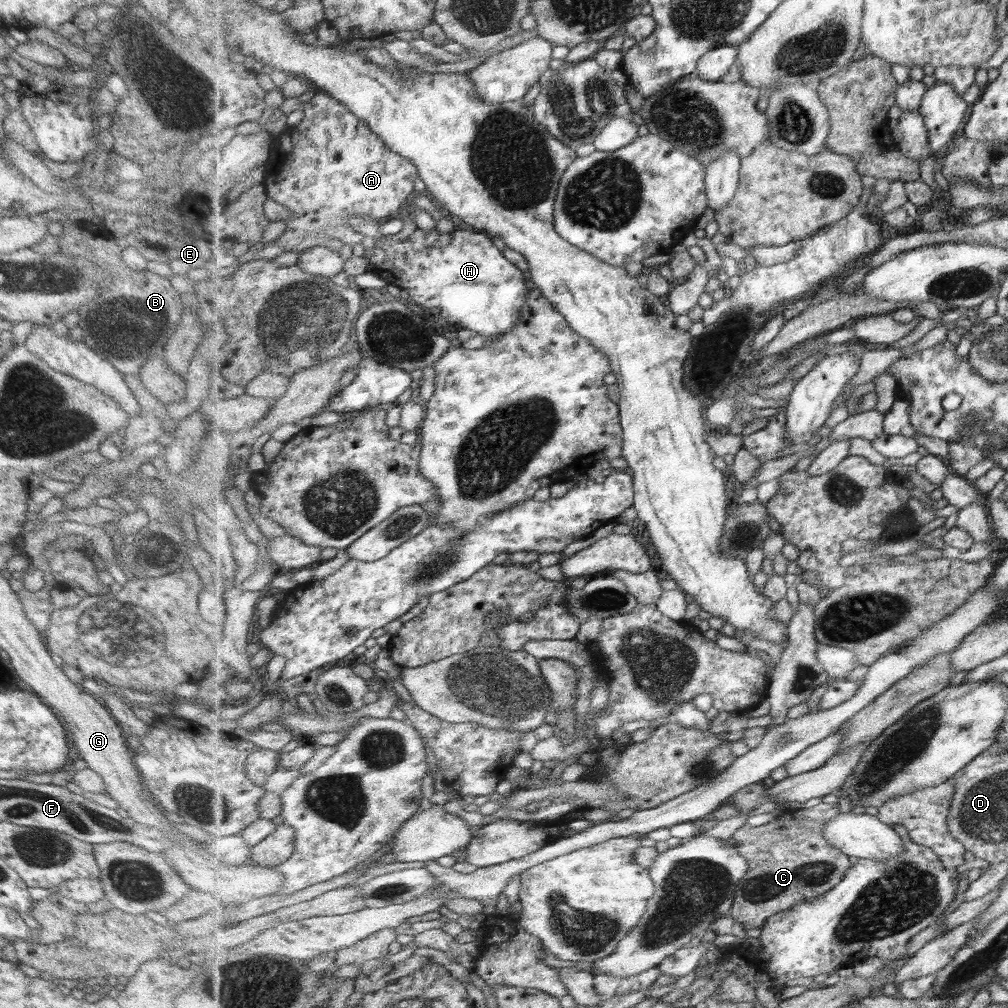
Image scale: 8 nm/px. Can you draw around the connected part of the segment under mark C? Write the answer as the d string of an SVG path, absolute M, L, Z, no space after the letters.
M823 802L813 808L793 810L756 828L745 824L733 834L737 851L747 858L750 872L736 888L736 899L729 916L743 924L745 931L761 930L778 912L791 910L797 903L835 888L853 867L849 856L834 848L823 836L825 823L839 815L837 803Z

